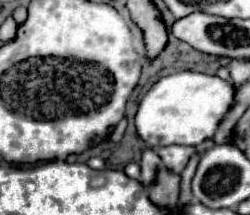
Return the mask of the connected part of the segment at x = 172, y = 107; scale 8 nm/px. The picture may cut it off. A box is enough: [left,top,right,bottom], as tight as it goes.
[134,71,232,149]

